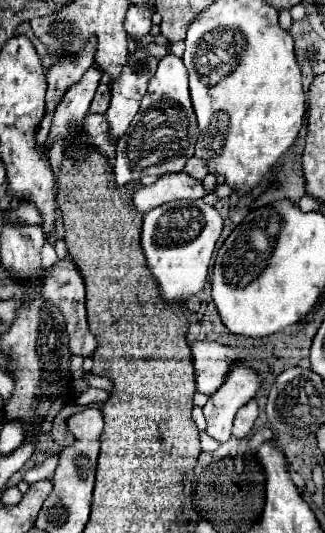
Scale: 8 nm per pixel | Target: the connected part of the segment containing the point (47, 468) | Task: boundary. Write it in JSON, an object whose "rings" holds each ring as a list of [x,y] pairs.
{"rings":[[[57,454],[47,456],[41,464],[35,464],[35,466],[23,476],[23,480],[29,482],[29,484],[39,482],[39,480],[51,480],[51,478],[53,478],[53,472],[55,472],[55,468],[57,468],[57,462],[59,462]]]}

